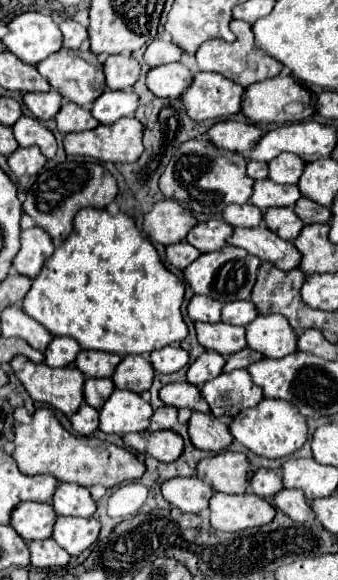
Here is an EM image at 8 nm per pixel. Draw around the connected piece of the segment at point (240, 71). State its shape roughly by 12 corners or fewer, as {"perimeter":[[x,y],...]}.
{"perimeter":[[232,20],[236,42],[208,40],[196,52],[200,70],[248,86],[278,76],[248,22]]}

